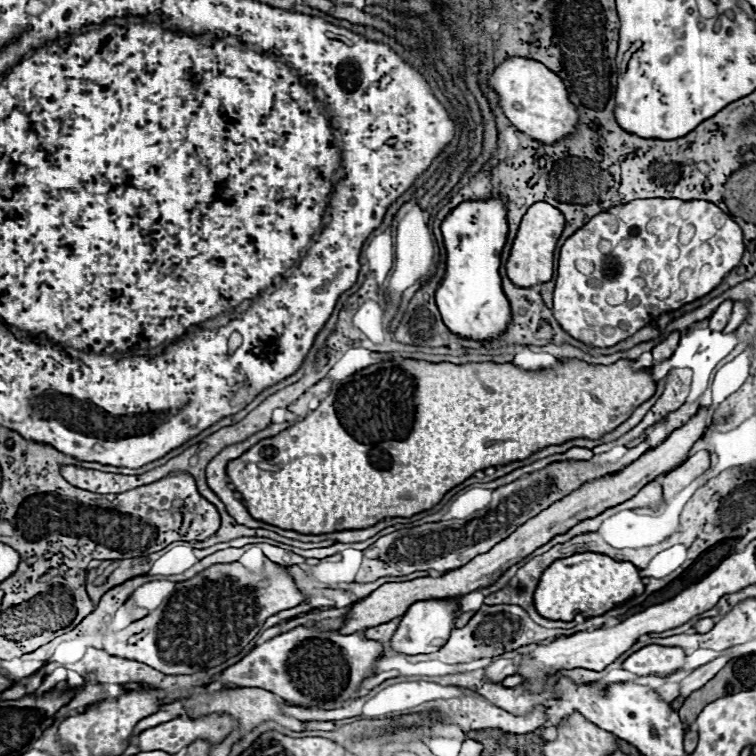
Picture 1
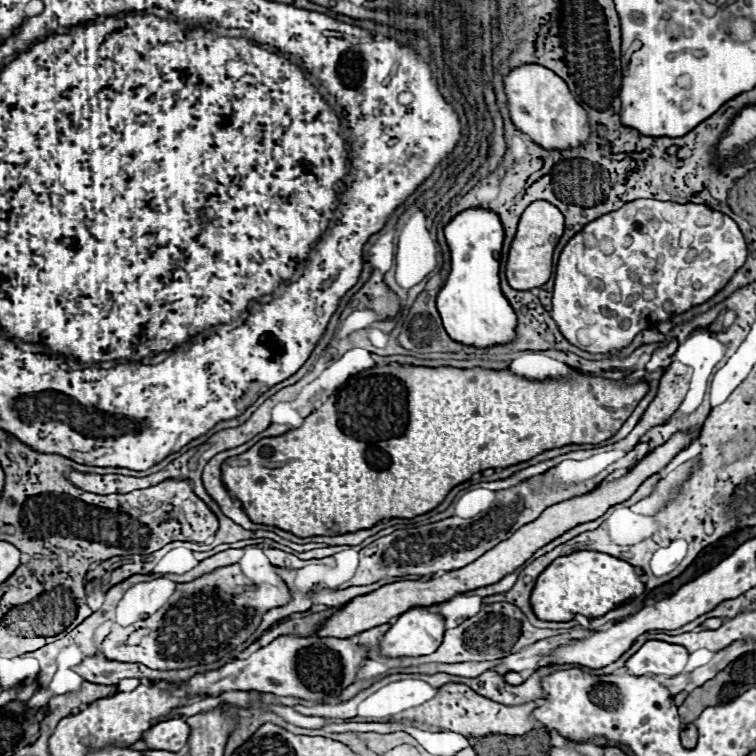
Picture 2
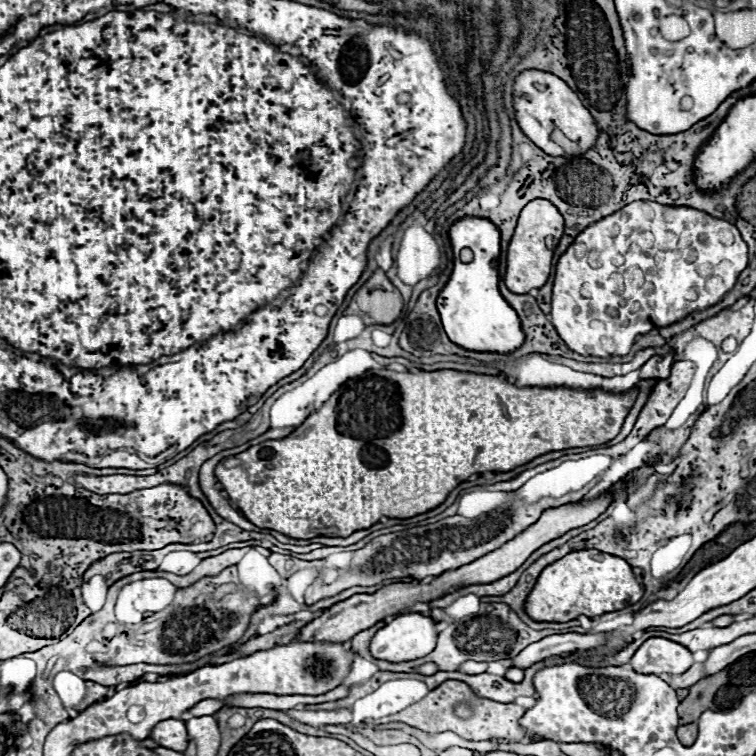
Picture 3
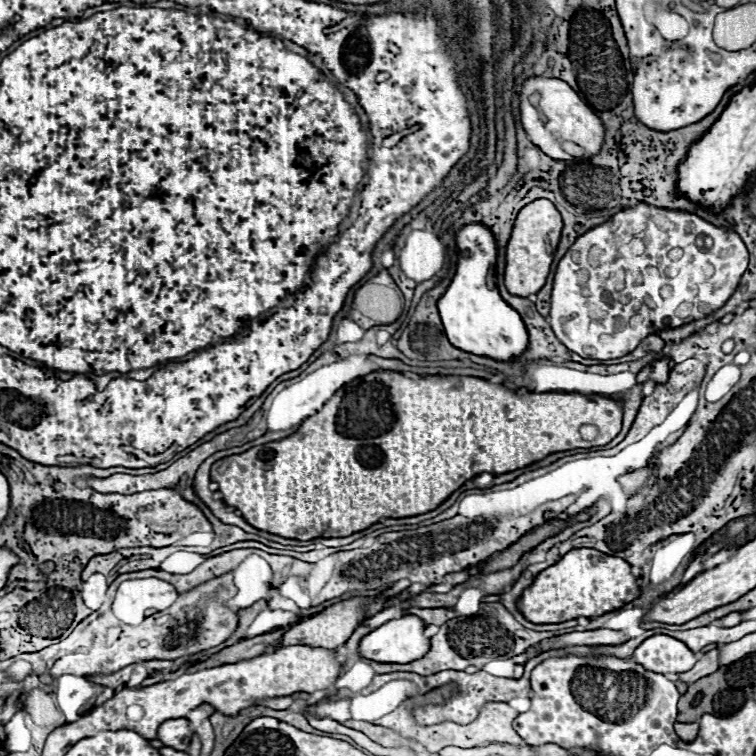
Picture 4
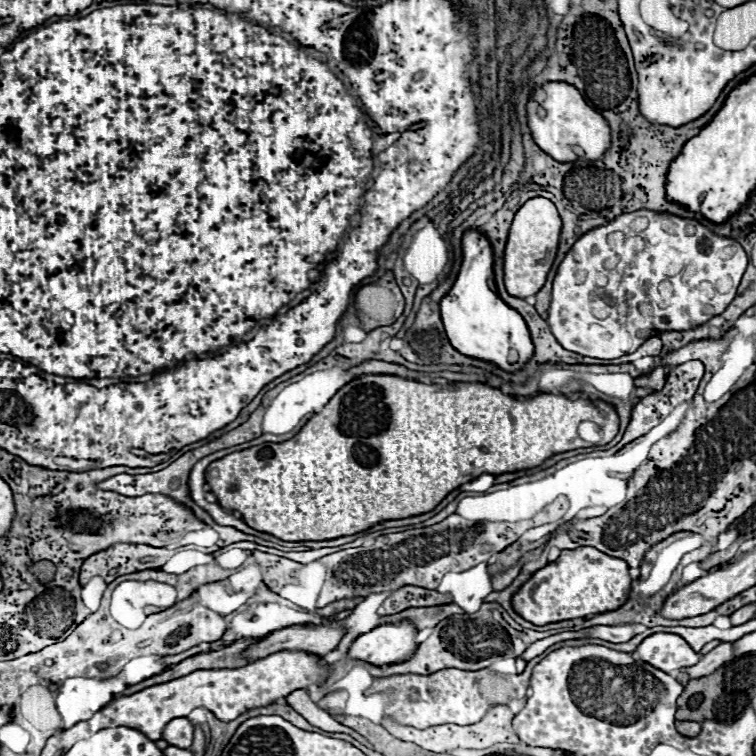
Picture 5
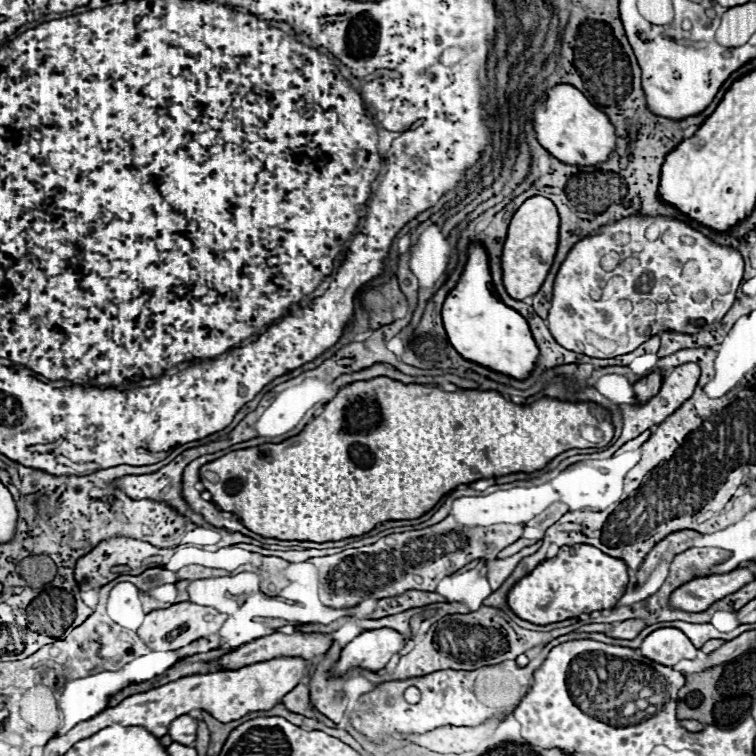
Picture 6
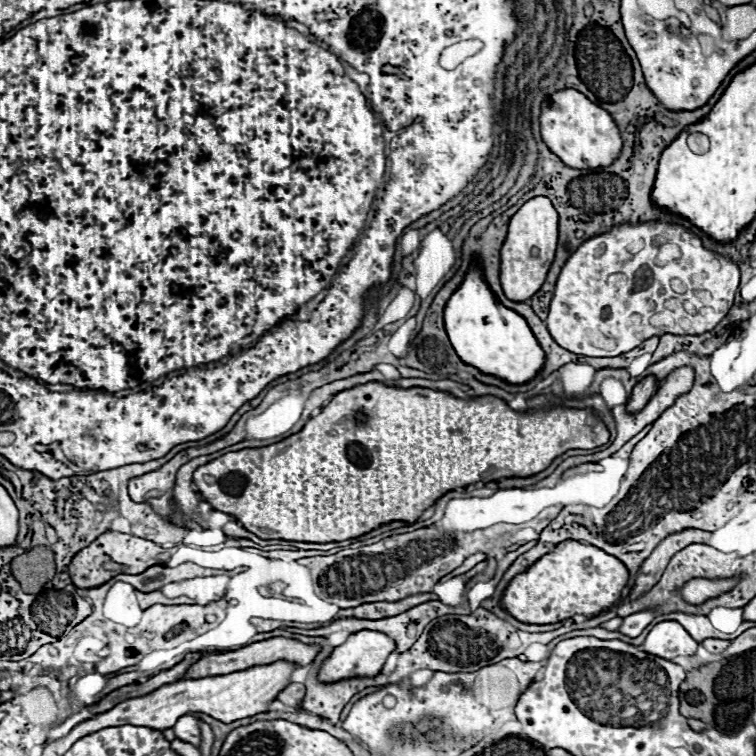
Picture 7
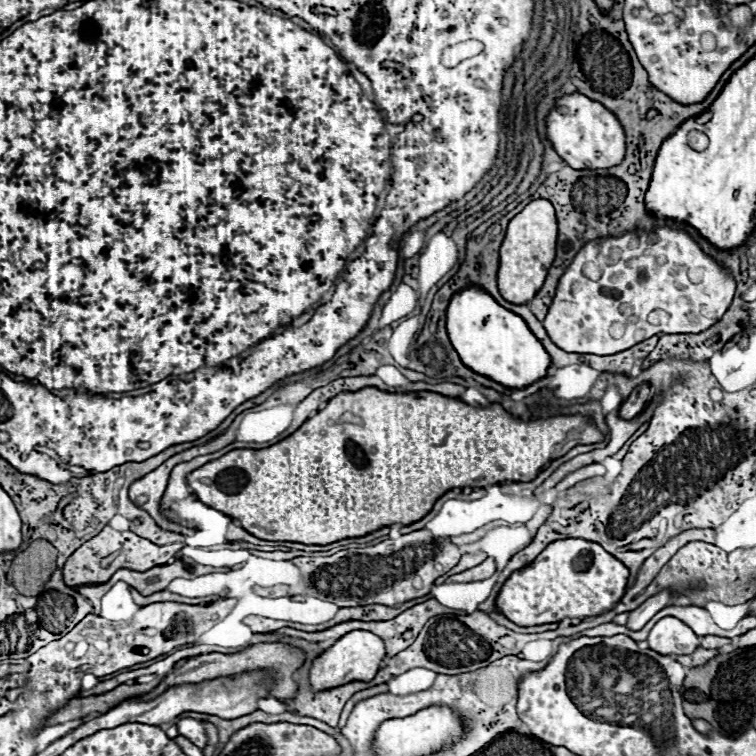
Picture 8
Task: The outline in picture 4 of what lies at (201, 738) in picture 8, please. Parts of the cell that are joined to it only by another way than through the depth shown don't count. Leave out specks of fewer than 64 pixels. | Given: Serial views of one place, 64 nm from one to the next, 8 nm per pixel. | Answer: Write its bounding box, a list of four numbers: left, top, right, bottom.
[158,718,192,750]

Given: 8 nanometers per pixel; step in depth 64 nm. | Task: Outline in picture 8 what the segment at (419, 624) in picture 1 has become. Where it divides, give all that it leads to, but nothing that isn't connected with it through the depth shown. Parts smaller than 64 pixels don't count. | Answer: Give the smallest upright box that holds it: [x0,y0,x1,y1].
[310,630,386,690]

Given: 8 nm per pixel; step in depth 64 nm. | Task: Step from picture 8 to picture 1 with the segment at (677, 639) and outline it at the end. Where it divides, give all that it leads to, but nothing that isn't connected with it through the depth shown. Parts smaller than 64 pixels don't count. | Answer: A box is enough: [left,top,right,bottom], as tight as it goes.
[622,644,686,676]

